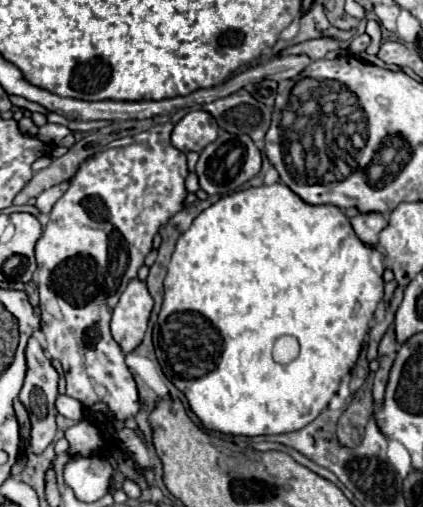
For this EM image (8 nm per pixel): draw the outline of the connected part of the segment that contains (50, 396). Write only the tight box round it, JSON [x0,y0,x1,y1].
[19,340,57,454]

